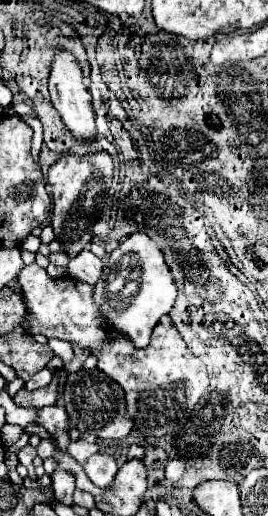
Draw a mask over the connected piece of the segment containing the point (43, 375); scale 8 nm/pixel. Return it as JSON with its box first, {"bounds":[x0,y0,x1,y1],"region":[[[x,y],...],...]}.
{"bounds":[25,367,53,391],"region":[[[43,367],[41,371],[37,371],[27,383],[25,383],[25,389],[27,391],[33,391],[33,389],[39,389],[39,387],[45,387],[49,385],[53,379],[53,371],[49,367]]]}

